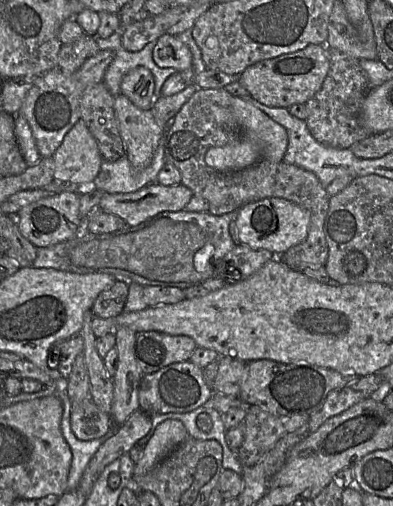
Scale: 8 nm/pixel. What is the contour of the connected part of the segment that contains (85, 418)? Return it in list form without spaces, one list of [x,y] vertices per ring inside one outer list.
[[[91,398],[71,405],[71,428],[79,440],[103,438],[115,426],[110,414],[101,411]]]

